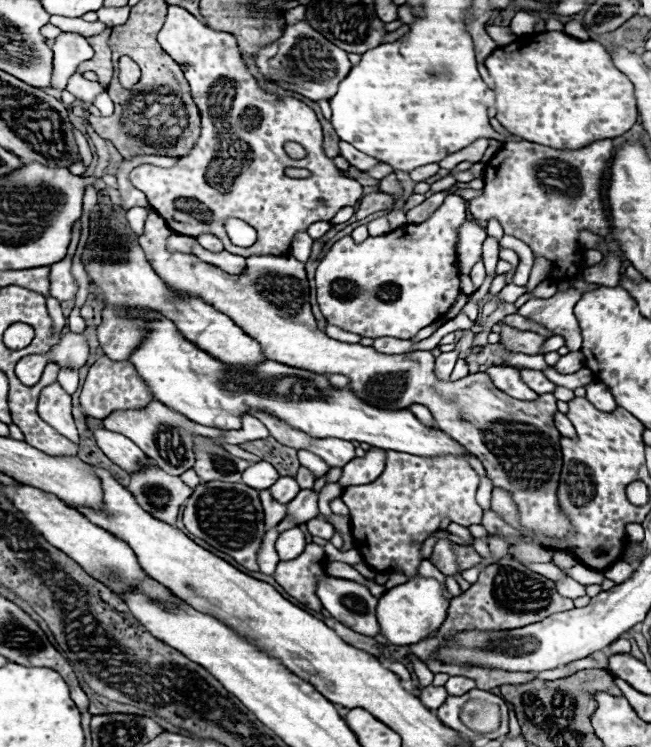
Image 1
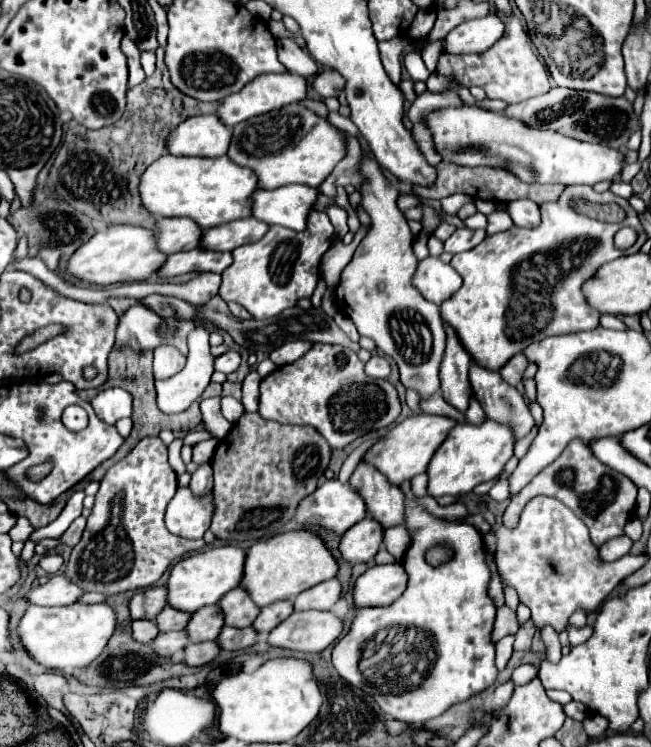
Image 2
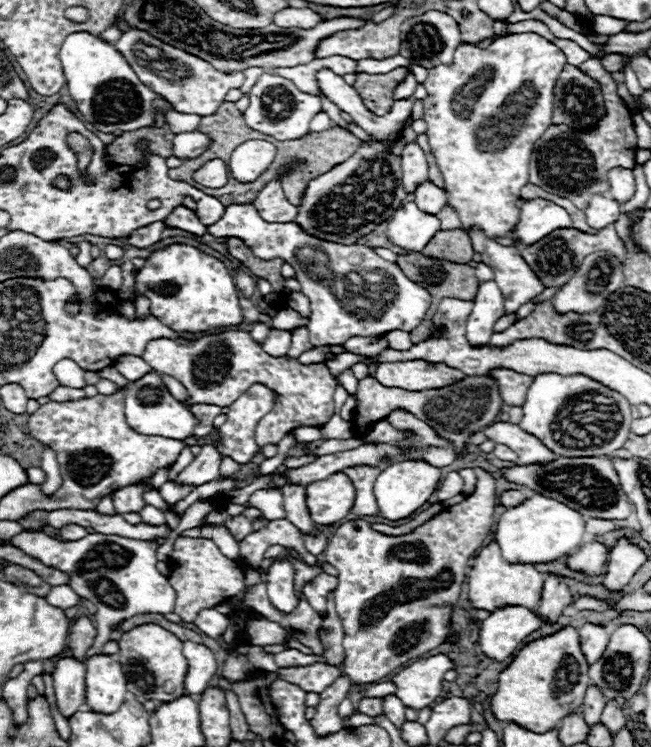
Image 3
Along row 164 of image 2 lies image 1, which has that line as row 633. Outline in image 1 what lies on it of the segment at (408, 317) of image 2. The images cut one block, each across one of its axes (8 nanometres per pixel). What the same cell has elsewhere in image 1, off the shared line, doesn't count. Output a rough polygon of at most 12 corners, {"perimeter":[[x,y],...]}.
{"perimeter":[[324,576],[324,608],[354,632],[376,636],[378,600],[366,586]]}

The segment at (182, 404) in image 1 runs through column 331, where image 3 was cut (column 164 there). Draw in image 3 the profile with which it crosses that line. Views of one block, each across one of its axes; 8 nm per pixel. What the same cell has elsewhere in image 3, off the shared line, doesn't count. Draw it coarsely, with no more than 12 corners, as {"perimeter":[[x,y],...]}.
{"perimeter":[[158,372],[126,388],[124,414],[140,434],[186,440],[198,420]]}

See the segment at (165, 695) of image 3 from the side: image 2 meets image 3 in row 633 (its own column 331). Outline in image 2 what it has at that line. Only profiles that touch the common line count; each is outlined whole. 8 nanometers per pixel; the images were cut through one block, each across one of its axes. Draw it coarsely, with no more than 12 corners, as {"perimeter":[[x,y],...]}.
{"perimeter":[[300,104],[236,124],[234,164],[260,190],[316,188],[344,154]]}

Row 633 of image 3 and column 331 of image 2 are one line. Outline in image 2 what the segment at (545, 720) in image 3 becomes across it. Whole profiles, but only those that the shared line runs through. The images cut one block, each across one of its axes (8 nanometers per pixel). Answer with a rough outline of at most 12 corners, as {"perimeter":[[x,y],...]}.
{"perimeter":[[306,530],[250,546],[240,586],[258,608],[334,578]]}

